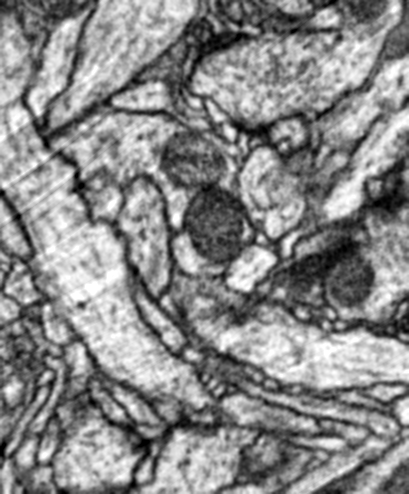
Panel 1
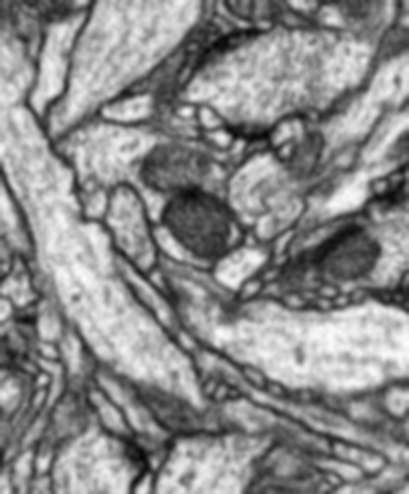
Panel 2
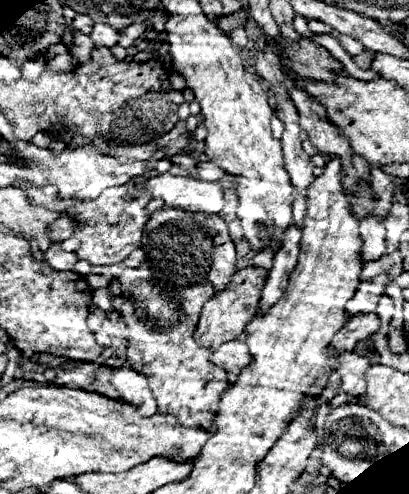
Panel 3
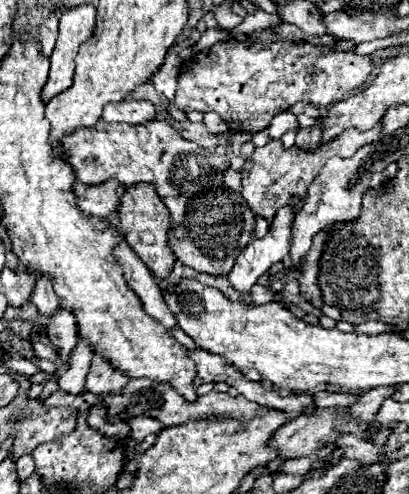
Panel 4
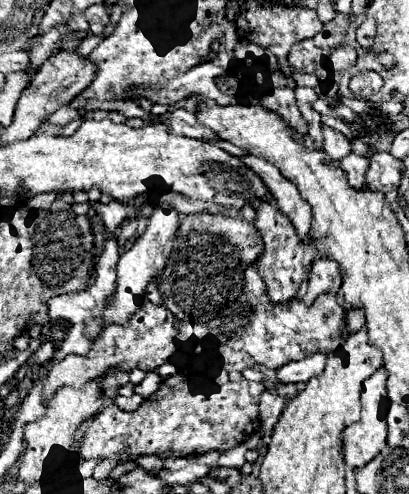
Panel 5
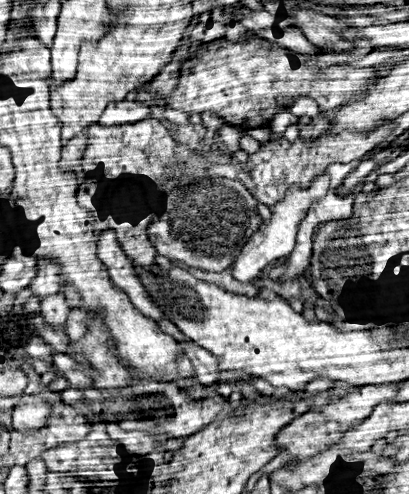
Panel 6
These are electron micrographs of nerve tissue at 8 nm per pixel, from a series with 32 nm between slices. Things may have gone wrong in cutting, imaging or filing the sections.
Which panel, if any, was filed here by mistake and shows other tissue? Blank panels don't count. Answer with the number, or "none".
none

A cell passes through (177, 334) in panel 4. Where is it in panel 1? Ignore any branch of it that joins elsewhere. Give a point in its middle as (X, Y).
(190, 353)

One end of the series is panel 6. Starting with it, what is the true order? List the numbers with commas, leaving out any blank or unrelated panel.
6, 5, 4, 3, 2, 1

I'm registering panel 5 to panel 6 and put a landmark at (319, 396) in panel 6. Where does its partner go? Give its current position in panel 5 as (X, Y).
(65, 119)

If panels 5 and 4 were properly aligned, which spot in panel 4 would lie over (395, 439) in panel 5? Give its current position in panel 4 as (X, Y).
(53, 17)

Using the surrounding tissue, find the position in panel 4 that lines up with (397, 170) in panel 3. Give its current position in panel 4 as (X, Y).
(145, 444)

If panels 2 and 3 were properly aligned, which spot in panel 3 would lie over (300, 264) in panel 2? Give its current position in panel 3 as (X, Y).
(164, 146)

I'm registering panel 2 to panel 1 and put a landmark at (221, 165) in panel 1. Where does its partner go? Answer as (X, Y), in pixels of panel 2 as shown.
(206, 172)

